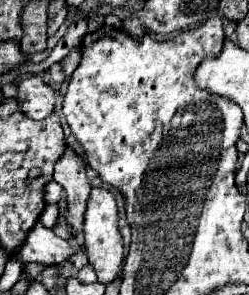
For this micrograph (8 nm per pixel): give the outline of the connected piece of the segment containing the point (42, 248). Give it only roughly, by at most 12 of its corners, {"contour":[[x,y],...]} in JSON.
{"contour":[[43,222],[33,226],[17,260],[61,264],[73,250]]}

